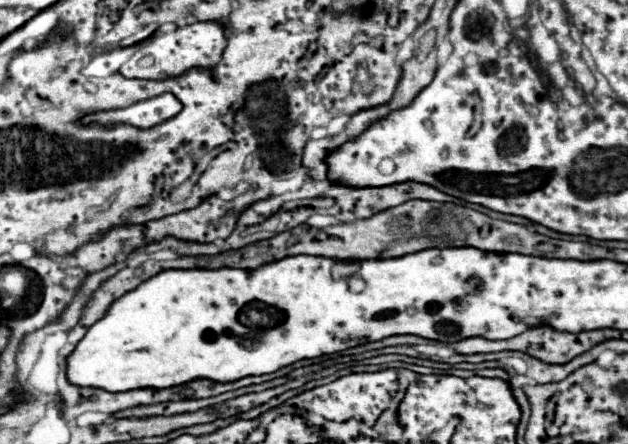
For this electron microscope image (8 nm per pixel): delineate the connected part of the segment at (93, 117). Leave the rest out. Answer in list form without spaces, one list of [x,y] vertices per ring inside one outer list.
[[[160,94],[142,102],[136,102],[128,108],[118,110],[98,110],[94,114],[86,114],[78,120],[78,124],[102,124],[102,126],[116,126],[116,124],[130,124],[142,130],[154,128],[170,118],[174,114],[182,112],[182,102],[174,94]]]

